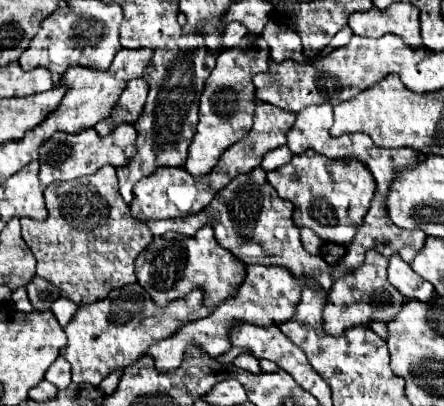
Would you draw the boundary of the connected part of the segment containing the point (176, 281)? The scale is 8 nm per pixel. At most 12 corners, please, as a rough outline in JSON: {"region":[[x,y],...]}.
{"region":[[211,224],[193,238],[155,236],[137,256],[137,282],[159,306],[203,288],[235,296],[245,264]]}

